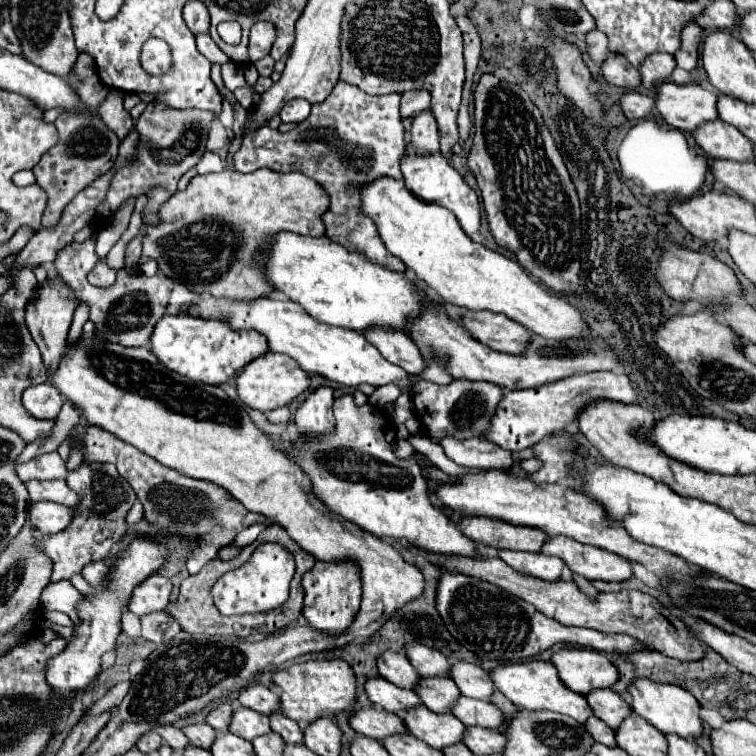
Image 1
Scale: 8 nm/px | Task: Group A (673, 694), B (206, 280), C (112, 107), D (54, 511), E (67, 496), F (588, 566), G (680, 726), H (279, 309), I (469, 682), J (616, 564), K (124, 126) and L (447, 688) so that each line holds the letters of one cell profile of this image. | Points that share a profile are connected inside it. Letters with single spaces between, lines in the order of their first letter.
A G
B
C K
D
E
F J
H
I
L

